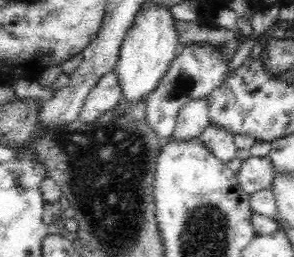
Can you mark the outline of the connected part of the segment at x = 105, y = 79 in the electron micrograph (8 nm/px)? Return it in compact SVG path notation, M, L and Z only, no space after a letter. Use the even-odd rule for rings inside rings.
M112 68L110 72L102 75L102 78L96 82L94 88L89 92L78 119L86 124L92 124L104 112L112 110L120 101L121 96L121 86L117 79L117 72L115 68Z

